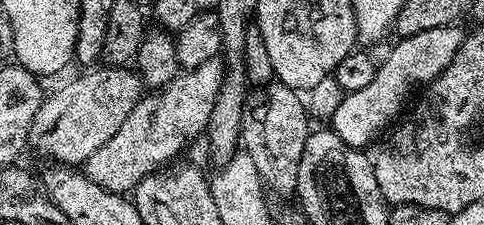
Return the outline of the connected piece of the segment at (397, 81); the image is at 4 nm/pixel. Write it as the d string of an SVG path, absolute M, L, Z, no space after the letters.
M451 25L424 29L424 33L399 38L398 44L387 53L386 60L378 63L372 82L364 89L356 89L341 96L342 100L334 107L333 126L342 133L354 130L358 134L359 144L370 143L374 138L377 140L403 114L401 111L406 98L417 87L425 88L437 75L444 73L444 69L448 69L464 38L464 31L460 28Z

